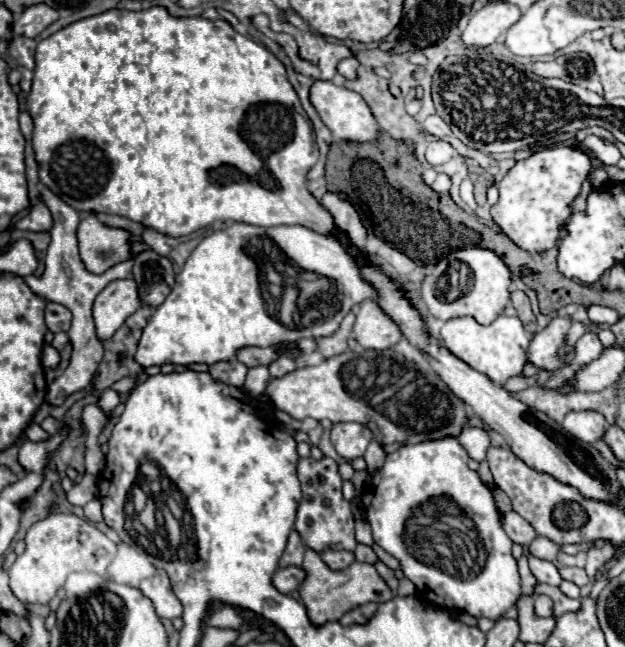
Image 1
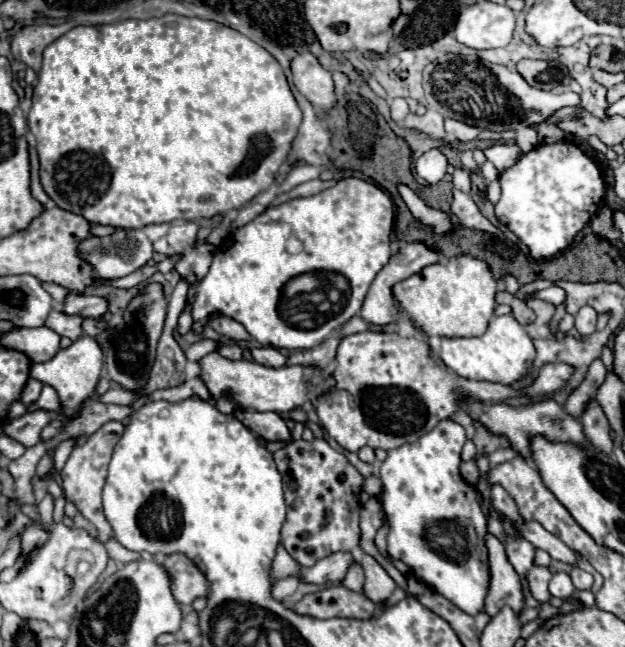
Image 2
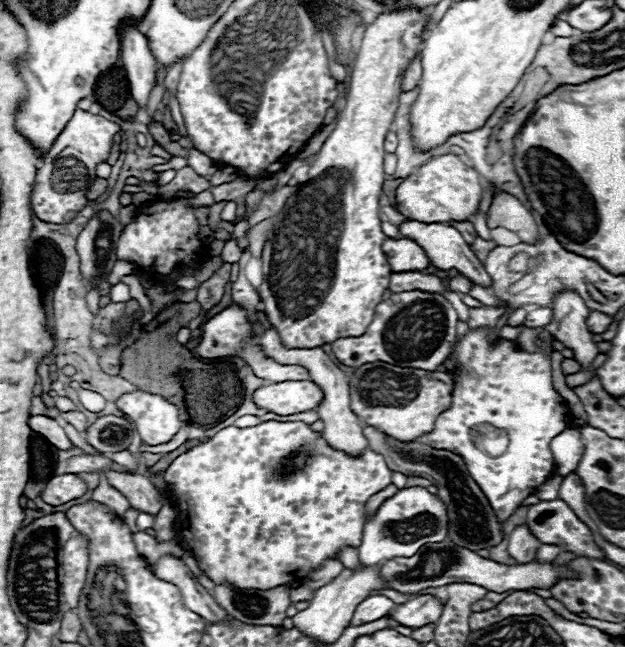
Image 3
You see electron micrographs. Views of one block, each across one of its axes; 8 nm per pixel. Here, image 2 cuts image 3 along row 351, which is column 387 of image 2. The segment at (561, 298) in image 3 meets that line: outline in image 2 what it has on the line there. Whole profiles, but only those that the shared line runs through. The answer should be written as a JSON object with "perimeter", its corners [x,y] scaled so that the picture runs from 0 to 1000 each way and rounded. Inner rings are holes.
{"perimeter":[[[582,859],[579,862],[579,878],[586,887],[586,903],[582,903],[582,918],[595,927],[595,930],[611,930],[618,927],[630,912],[634,903],[630,896],[621,890],[621,884],[595,862],[595,859]]]}

